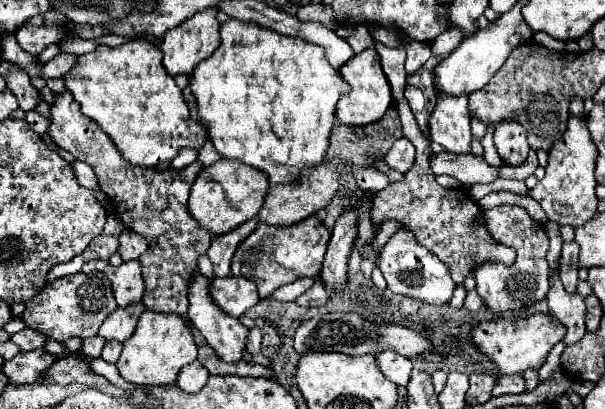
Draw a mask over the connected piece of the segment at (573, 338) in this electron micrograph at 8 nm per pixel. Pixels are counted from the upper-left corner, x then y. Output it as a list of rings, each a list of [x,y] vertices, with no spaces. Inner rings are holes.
[[[554,275],[550,279],[550,291],[546,295],[548,299],[548,313],[550,317],[554,317],[558,323],[562,323],[566,327],[566,335],[562,339],[564,345],[574,345],[578,343],[584,333],[584,315],[586,315],[586,305],[584,305],[584,297],[582,295],[570,295],[564,291],[560,277]]]

